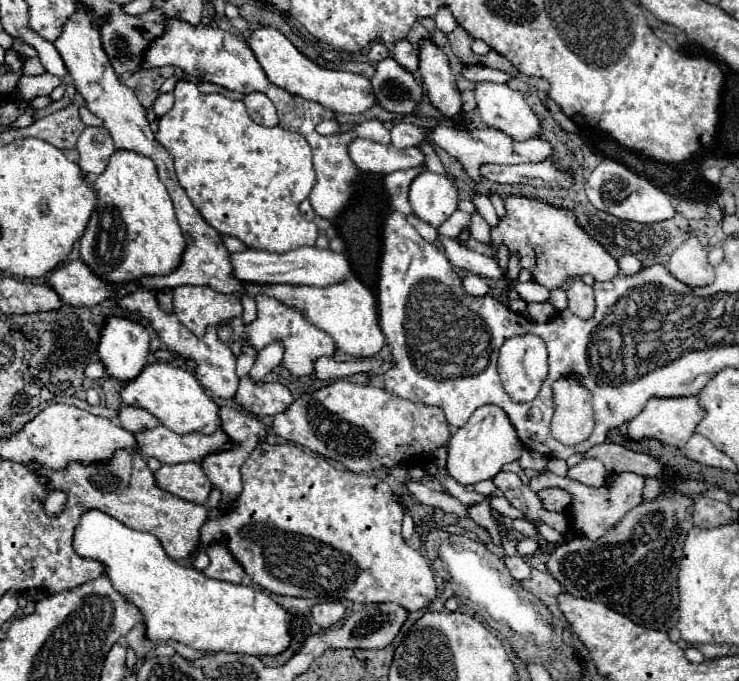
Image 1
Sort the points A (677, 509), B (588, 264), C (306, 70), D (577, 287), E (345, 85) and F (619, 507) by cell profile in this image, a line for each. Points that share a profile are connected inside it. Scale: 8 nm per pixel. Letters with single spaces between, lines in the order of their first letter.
A
B
C E
D
F

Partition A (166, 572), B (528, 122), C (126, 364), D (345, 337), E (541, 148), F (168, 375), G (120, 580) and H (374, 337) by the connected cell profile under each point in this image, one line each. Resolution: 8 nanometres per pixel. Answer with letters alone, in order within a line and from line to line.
A G
B
C
D H
E
F

